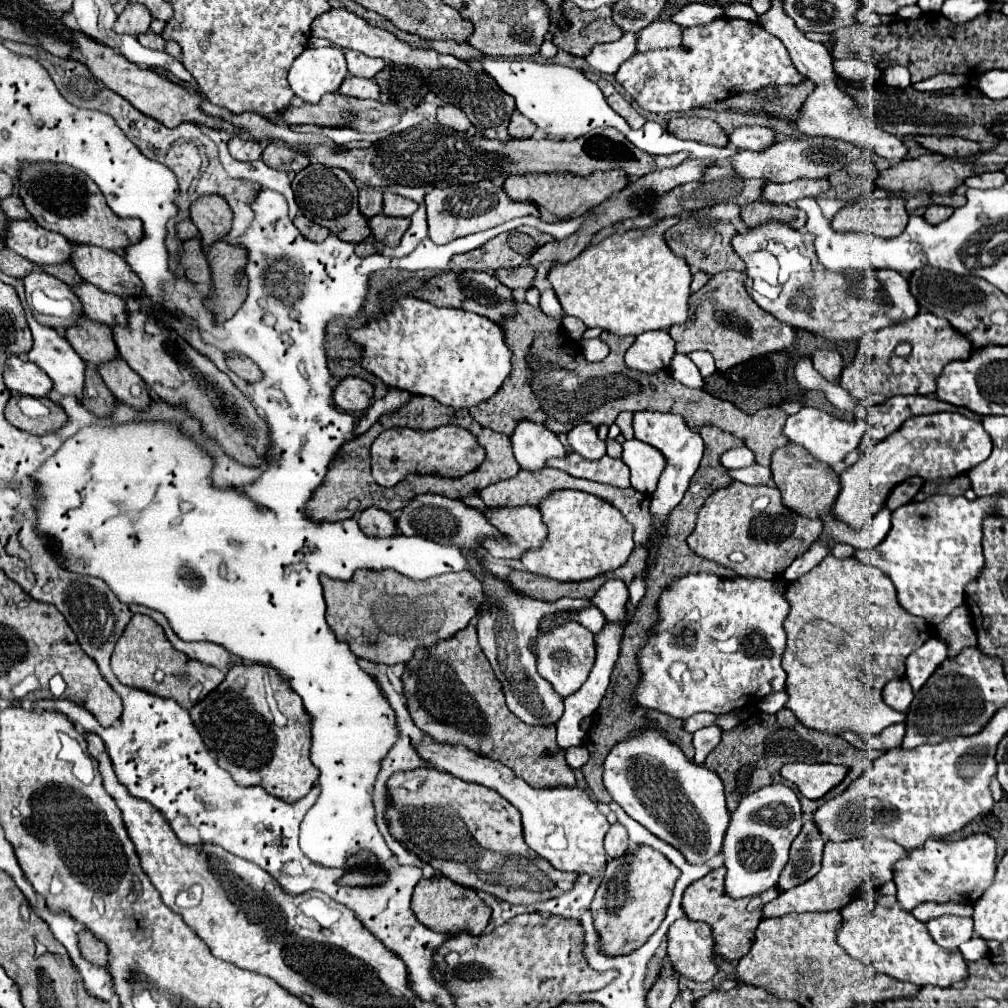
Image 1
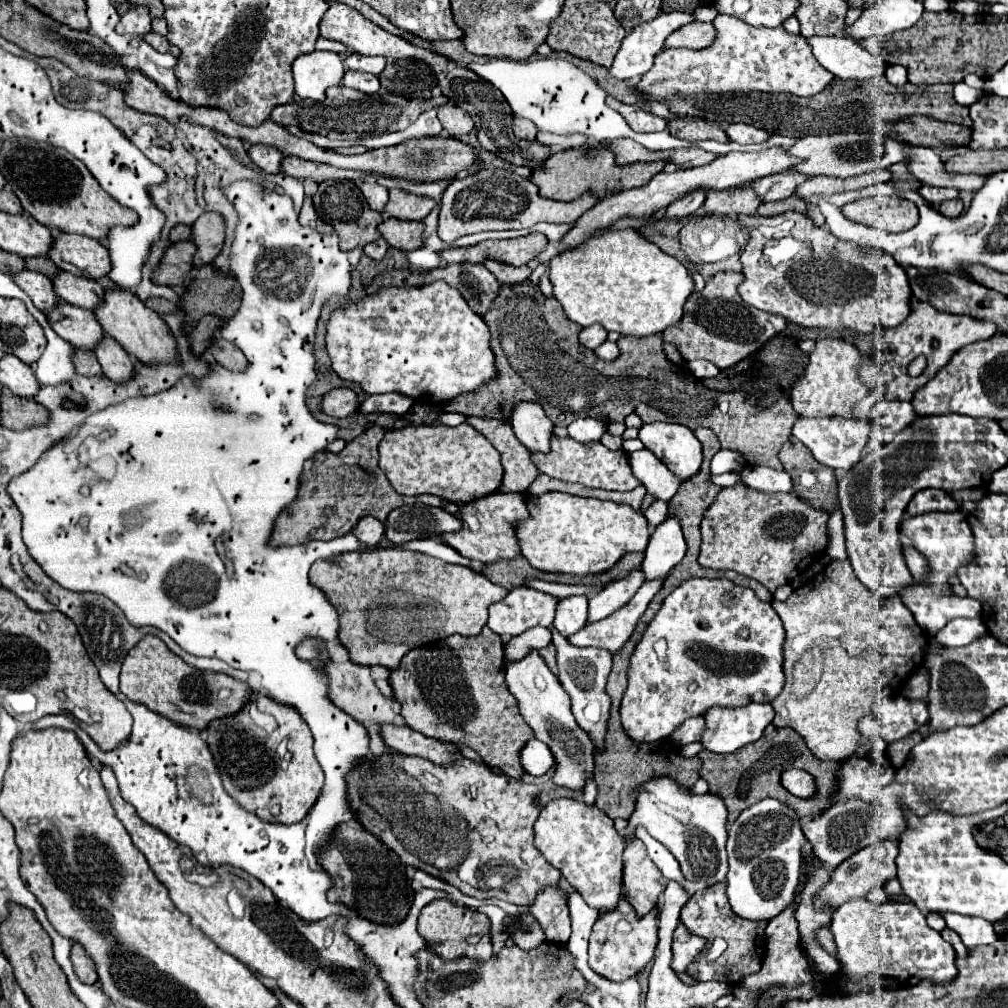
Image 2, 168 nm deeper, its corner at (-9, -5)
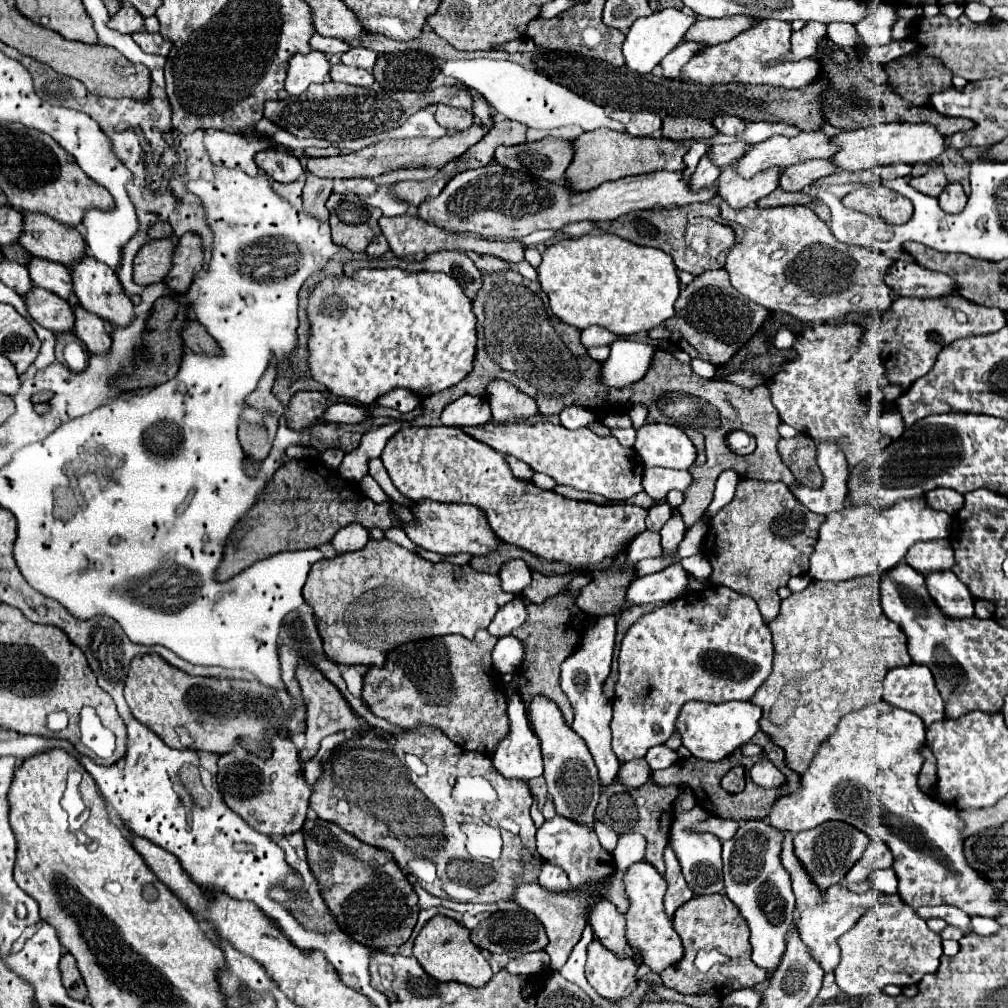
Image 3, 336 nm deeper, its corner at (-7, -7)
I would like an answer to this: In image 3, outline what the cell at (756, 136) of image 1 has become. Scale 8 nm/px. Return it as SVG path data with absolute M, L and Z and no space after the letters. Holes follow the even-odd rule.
M716 117L714 127L724 135L740 135L746 129L746 123L738 117Z

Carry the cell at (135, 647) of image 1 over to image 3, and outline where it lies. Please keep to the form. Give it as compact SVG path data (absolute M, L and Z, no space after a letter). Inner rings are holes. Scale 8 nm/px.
M146 653L136 655L130 663L128 677L124 683L124 697L134 713L134 717L148 725L158 737L164 739L174 749L182 749L176 735L178 725L188 725L190 737L194 739L190 749L202 749L212 753L226 753L234 747L236 739L242 737L244 747L258 751L258 755L268 755L266 729L286 725L288 733L304 731L304 701L292 697L288 691L276 691L260 685L258 681L236 681L236 679L216 679L216 677L192 677L172 665L168 665L160 655Z

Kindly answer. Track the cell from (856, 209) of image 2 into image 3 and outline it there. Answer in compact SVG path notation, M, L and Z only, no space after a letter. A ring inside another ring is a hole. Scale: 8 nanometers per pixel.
M864 185L864 189L848 193L842 199L842 203L844 203L844 207L848 207L852 211L880 217L892 225L906 223L914 211L912 203L906 197L886 189L882 185Z

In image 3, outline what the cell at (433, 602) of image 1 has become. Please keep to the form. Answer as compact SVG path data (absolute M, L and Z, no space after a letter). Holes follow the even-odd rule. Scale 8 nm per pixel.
M370 539L360 551L316 561L304 585L304 599L314 609L324 651L332 661L344 665L382 667L388 651L408 641L442 637L450 633L472 639L478 629L486 629L490 625L496 611L504 603L512 601L514 595L500 587L500 577L496 575L474 571L470 565L452 565L446 561L432 563L392 541Z

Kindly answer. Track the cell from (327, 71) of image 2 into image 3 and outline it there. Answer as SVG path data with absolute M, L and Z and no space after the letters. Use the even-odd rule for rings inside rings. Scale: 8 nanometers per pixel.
M310 51L308 55L294 55L290 59L286 91L290 95L302 95L312 83L326 83L330 79L330 63L324 53Z

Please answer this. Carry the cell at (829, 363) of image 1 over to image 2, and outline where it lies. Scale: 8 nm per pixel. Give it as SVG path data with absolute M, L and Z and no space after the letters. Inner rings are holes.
M820 339L816 341L814 351L810 353L810 361L802 377L794 381L790 387L790 403L800 417L854 417L854 407L862 399L868 397L868 387L862 383L858 369L862 365L860 351L842 339Z

